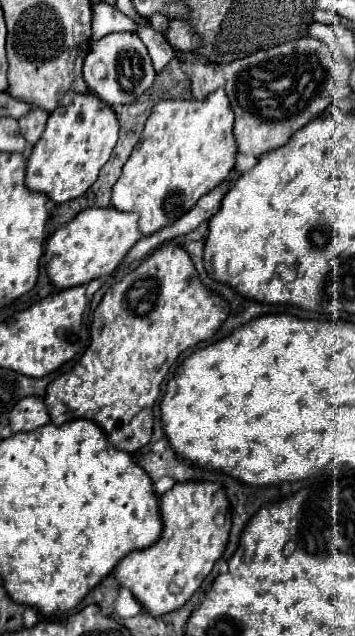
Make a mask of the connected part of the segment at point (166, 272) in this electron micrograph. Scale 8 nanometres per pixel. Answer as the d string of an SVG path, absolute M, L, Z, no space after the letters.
M167 243L155 249L145 261L141 261L139 267L129 271L121 281L107 289L93 313L91 343L87 351L69 373L49 383L45 405L49 409L51 421L55 425L63 425L71 419L91 419L107 433L115 449L127 453L139 451L151 439L155 421L153 405L159 399L161 383L167 371L185 349L211 339L227 315L229 303L219 293L207 289L201 283L189 253L181 245Z

